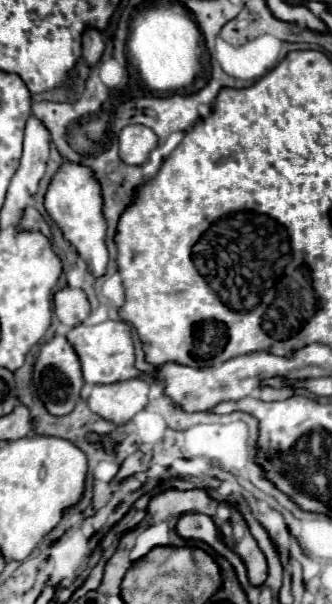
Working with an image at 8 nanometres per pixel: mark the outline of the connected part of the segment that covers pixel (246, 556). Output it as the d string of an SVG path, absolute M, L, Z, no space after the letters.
M257 542L255 548L233 548L233 552L237 552L241 556L241 560L247 566L247 578L253 586L261 586L267 578L267 562L263 552L259 550Z

